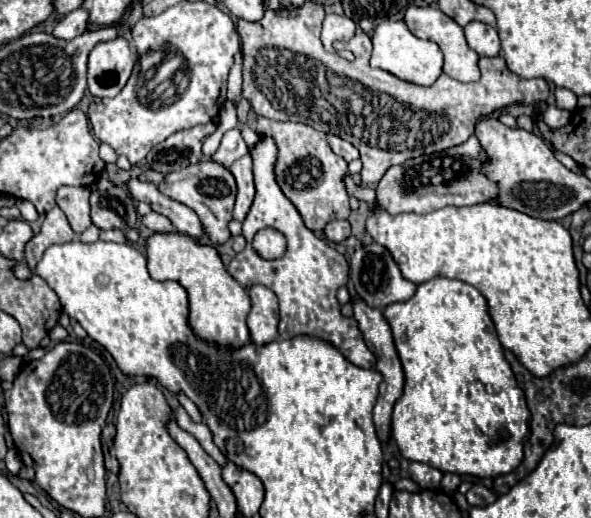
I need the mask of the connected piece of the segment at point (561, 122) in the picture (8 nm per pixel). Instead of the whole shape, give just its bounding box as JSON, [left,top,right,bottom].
[542,107,572,131]

